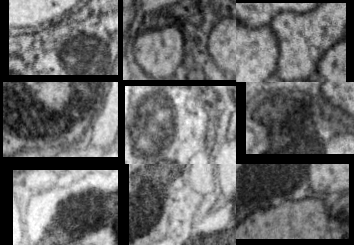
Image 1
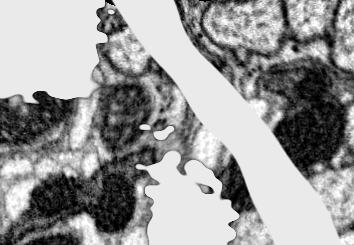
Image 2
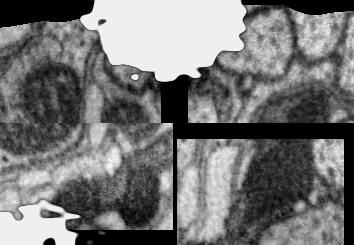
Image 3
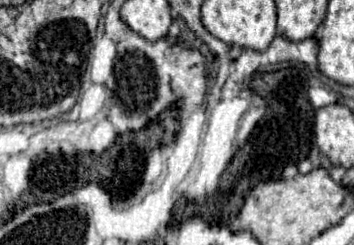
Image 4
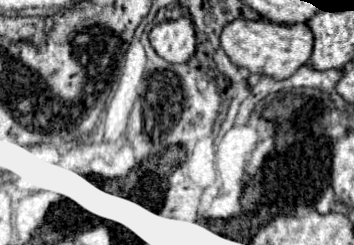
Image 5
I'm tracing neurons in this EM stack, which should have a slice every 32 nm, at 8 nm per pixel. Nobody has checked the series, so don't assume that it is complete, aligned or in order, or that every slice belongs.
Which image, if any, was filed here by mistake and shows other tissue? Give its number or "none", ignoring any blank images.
none

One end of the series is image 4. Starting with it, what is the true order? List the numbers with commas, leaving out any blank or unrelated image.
4, 3, 2, 5, 1

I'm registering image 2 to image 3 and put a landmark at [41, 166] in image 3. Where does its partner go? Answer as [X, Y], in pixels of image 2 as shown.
[23, 153]

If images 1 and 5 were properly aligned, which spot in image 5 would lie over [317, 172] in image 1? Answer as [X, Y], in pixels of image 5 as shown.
[339, 181]

